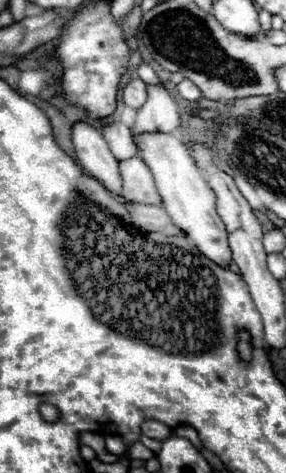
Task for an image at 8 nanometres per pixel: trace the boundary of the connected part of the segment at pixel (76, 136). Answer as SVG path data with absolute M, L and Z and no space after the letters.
M75 122L71 126L71 140L83 170L97 178L107 190L119 194L121 176L117 174L117 160L113 158L103 134L87 122Z

